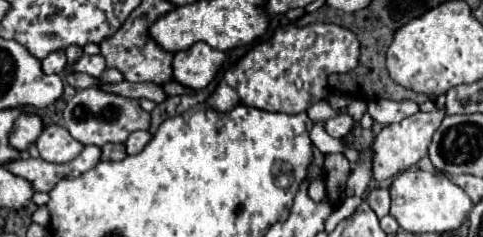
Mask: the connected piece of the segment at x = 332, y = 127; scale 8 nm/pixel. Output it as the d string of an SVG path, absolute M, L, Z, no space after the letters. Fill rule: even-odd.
M339 113L337 117L333 117L333 119L329 119L329 121L325 123L327 133L329 133L331 137L337 137L337 139L345 137L353 127L355 127L355 121L353 121L353 117L347 115L347 113Z

